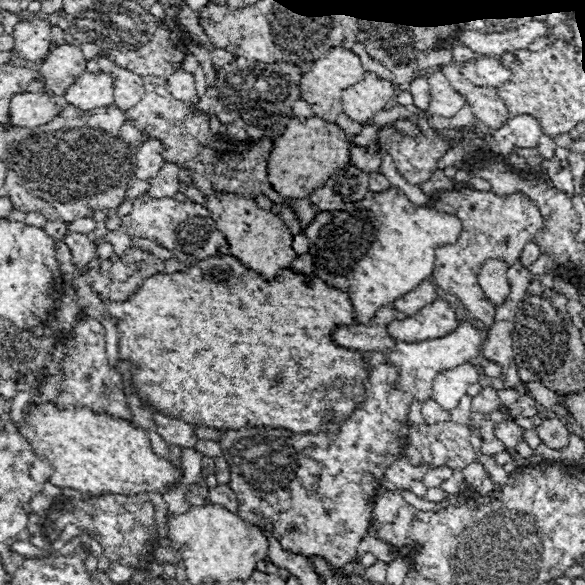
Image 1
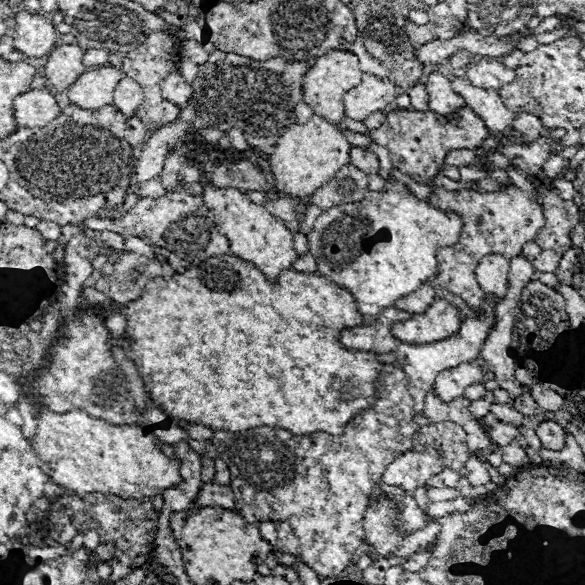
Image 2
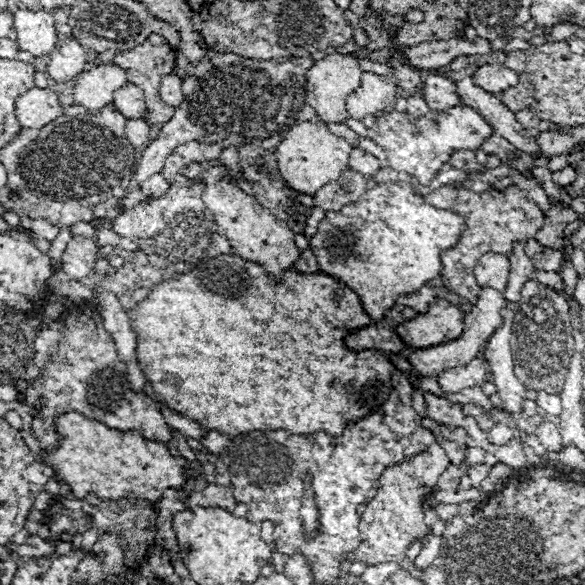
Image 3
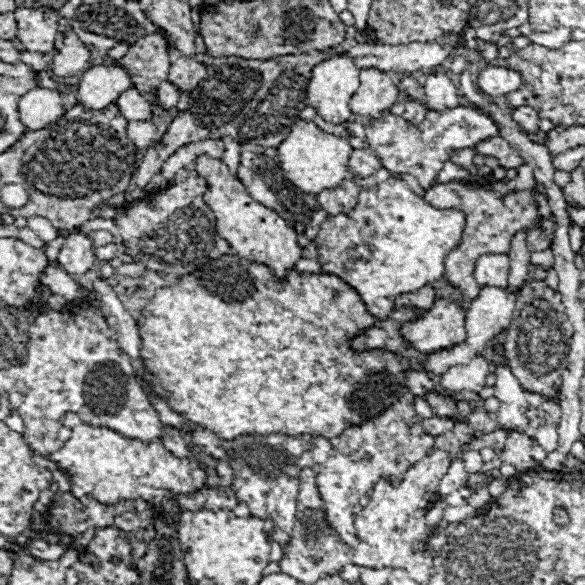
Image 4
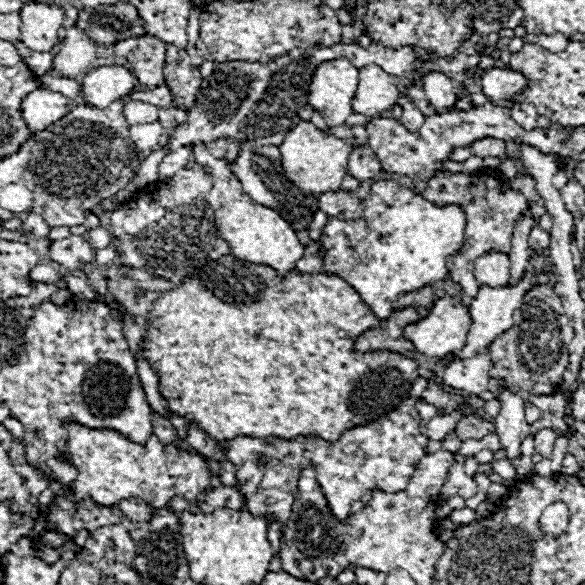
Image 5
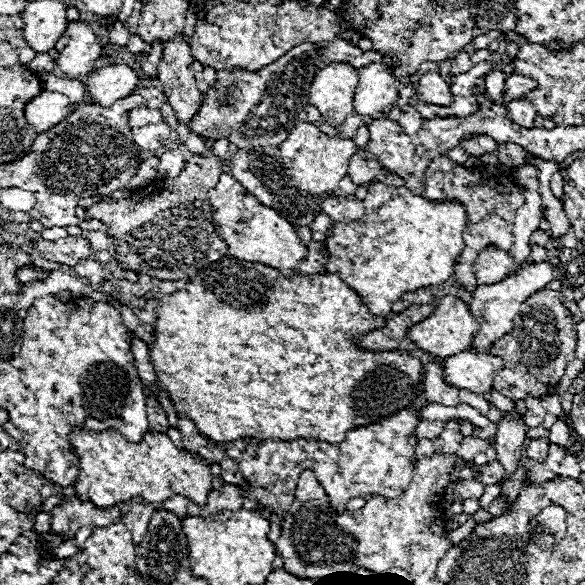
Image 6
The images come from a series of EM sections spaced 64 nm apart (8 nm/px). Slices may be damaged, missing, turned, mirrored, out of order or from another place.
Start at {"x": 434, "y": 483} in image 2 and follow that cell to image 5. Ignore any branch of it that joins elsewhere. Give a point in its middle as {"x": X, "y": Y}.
{"x": 458, "y": 483}

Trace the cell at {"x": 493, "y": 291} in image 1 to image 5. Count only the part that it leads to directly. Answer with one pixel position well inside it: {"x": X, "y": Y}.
{"x": 492, "y": 269}

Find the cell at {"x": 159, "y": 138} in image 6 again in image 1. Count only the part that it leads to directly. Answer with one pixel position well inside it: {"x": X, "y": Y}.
{"x": 130, "y": 134}

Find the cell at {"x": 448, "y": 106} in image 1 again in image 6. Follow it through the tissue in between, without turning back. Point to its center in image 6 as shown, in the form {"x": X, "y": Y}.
{"x": 433, "y": 88}

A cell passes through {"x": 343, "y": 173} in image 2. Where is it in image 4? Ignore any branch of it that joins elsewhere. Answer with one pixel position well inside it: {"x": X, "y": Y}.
{"x": 340, "y": 200}

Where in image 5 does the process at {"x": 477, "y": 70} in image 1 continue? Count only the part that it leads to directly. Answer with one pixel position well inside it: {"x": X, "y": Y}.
{"x": 497, "y": 84}

